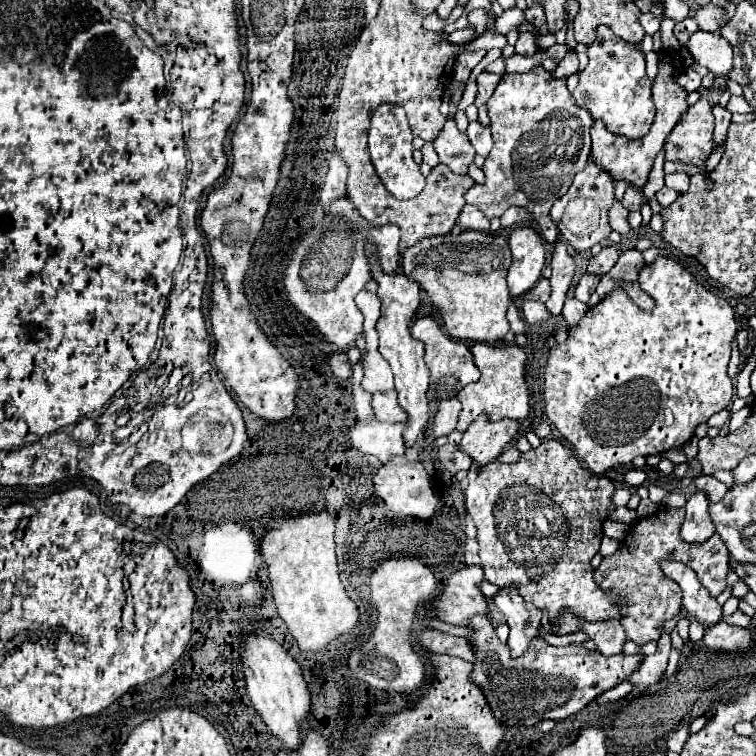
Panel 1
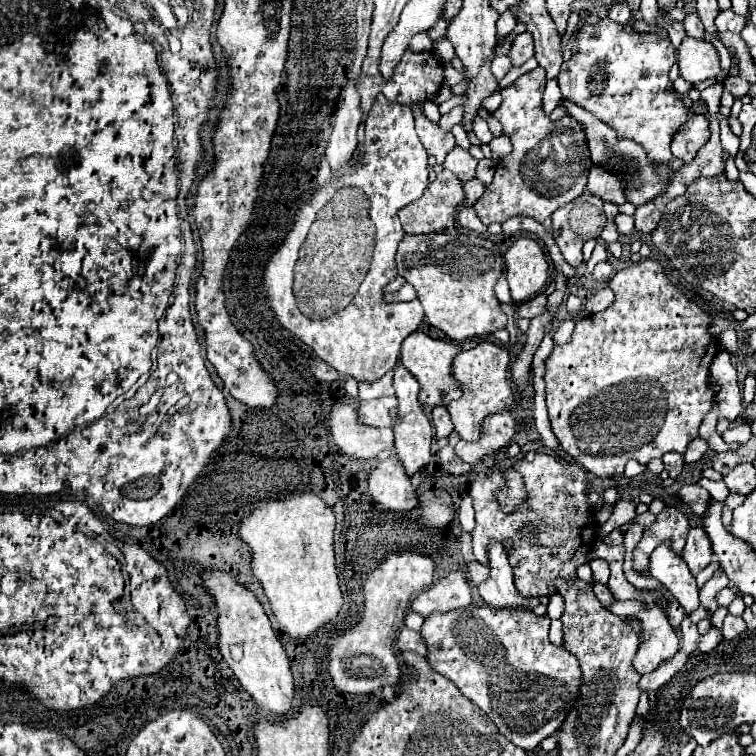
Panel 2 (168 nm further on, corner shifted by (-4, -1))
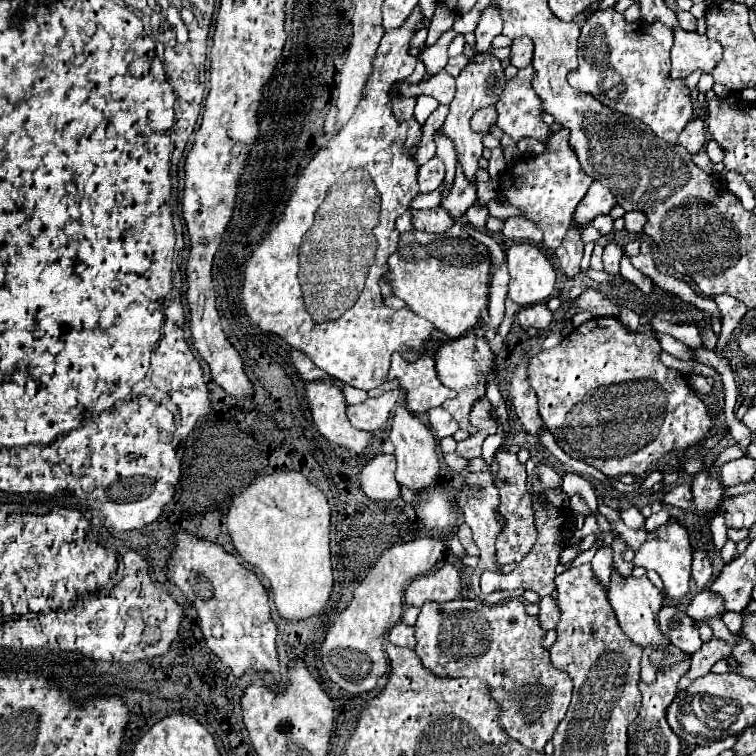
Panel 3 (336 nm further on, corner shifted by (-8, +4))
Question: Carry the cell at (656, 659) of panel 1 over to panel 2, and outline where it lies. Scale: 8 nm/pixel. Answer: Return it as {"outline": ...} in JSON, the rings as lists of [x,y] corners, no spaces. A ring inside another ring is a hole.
{"outline":[[[643,590],[639,600],[645,604],[645,610],[629,616],[641,622],[641,642],[633,658],[633,666],[639,674],[649,674],[679,650],[679,640],[665,612],[659,608],[655,598],[647,594],[647,590]]]}

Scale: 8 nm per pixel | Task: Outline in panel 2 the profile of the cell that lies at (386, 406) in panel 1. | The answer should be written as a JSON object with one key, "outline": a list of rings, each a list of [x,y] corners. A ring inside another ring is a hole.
{"outline":[[[377,398],[377,400],[369,400],[363,402],[357,410],[359,422],[365,426],[373,426],[373,428],[383,428],[383,426],[391,426],[393,420],[389,416],[389,410],[397,406],[397,398]]]}

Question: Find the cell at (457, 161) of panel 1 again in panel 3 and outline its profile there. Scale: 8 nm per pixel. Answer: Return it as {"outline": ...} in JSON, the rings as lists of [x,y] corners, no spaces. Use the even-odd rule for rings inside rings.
{"outline":[[[457,161],[457,175],[455,175],[455,183],[453,189],[449,193],[449,197],[443,201],[443,207],[451,213],[451,217],[459,219],[467,207],[475,201],[477,197],[477,183],[469,181],[461,169],[461,163]]]}

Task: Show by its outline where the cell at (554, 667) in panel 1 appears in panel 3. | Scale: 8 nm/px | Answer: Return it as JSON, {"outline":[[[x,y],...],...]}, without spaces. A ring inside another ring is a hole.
{"outline":[[[455,599],[445,605],[429,603],[421,607],[421,613],[415,623],[417,647],[415,653],[423,661],[423,665],[439,675],[439,677],[477,677],[489,685],[491,699],[499,705],[499,719],[509,737],[521,741],[527,749],[543,751],[545,743],[553,737],[555,727],[565,717],[567,705],[571,701],[573,681],[563,669],[557,669],[551,663],[549,649],[545,649],[543,637],[545,629],[539,625],[537,615],[529,615],[525,611],[525,603],[519,599],[509,599],[497,605],[487,605],[479,599]]]}

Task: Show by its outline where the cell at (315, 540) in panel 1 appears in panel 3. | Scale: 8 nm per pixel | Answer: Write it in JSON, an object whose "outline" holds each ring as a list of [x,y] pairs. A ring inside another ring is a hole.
{"outline":[[[297,471],[261,475],[231,501],[227,527],[233,545],[249,565],[269,579],[275,607],[285,619],[309,619],[321,613],[331,599],[329,519],[327,497]]]}

